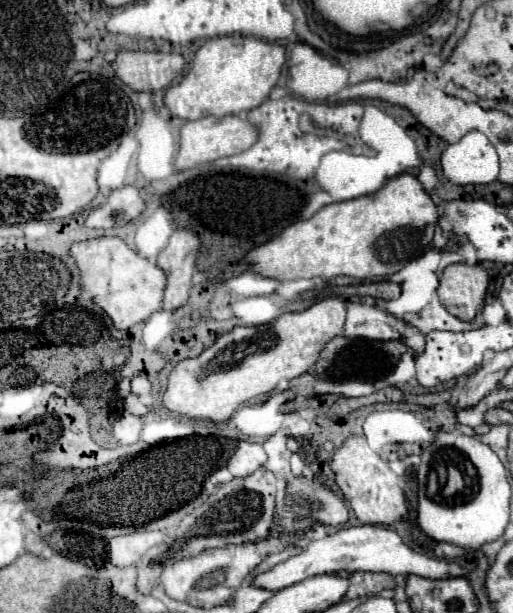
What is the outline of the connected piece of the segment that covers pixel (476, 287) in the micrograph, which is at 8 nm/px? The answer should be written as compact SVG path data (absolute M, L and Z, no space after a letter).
M450 264L440 276L438 298L452 316L472 320L484 304L486 288L488 272L480 264Z

